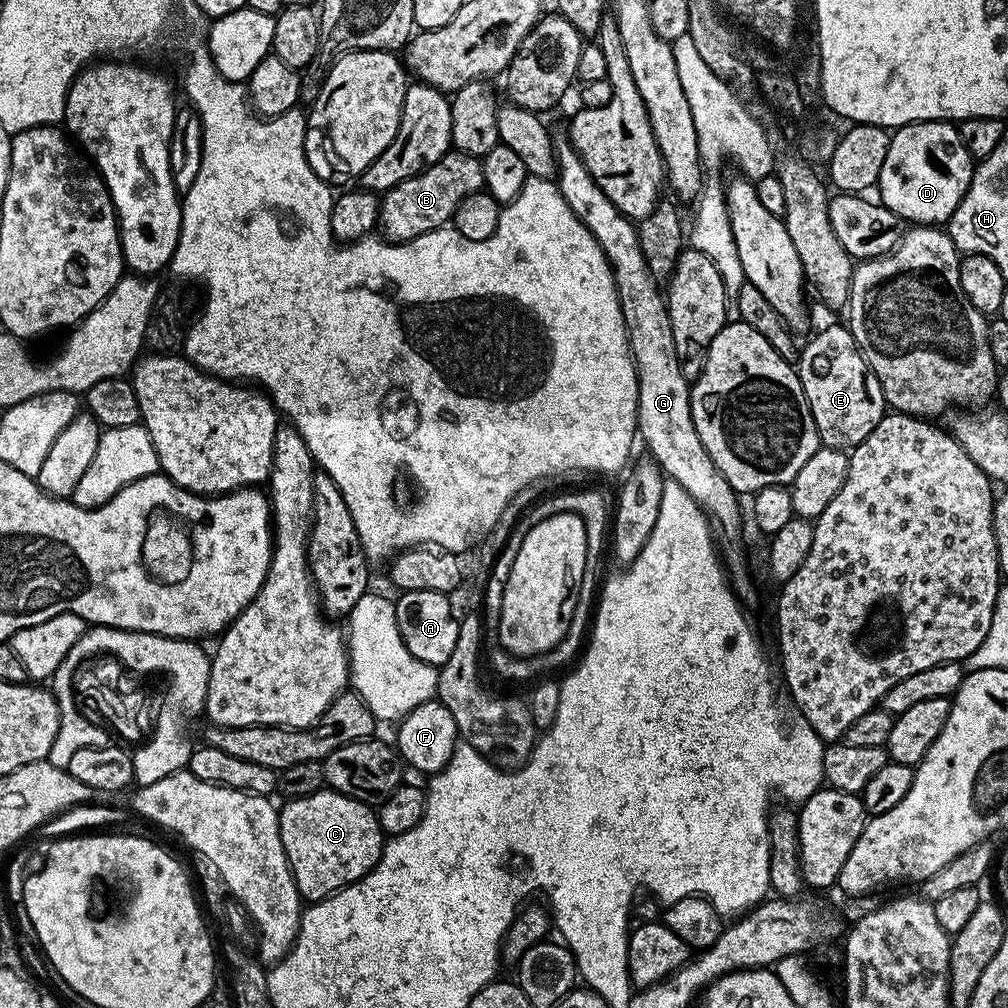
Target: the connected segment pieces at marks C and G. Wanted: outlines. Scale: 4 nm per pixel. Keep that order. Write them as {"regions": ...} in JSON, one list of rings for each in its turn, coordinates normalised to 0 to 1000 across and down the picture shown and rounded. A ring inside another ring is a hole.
{"regions":[[[[318,784],[308,788],[307,790],[296,790],[285,795],[283,802],[277,803],[278,807],[278,830],[280,831],[280,839],[286,848],[286,857],[290,861],[290,870],[294,876],[294,882],[298,884],[299,890],[306,895],[316,895],[322,893],[324,889],[328,889],[330,885],[335,885],[339,881],[345,880],[347,877],[358,873],[364,865],[368,865],[370,859],[375,855],[377,844],[381,841],[382,828],[377,824],[377,815],[374,807],[370,805],[366,799],[362,798],[360,794],[352,794],[346,790],[340,790],[337,786],[328,784]]],[[[566,142],[552,143],[552,162],[554,164],[554,186],[558,196],[569,208],[579,223],[589,232],[593,244],[598,248],[607,266],[607,275],[611,281],[611,291],[615,297],[615,307],[619,316],[619,325],[623,328],[623,346],[627,348],[627,358],[631,364],[631,424],[634,436],[644,444],[646,455],[659,467],[664,477],[670,477],[673,482],[688,494],[688,498],[697,506],[702,521],[706,527],[706,535],[712,545],[712,551],[720,564],[724,582],[739,600],[750,595],[750,579],[746,576],[746,567],[742,564],[742,552],[738,549],[738,516],[734,513],[735,493],[720,478],[718,471],[708,462],[704,450],[700,450],[700,442],[696,442],[696,435],[692,435],[692,427],[687,415],[687,391],[685,378],[677,371],[677,363],[673,363],[673,347],[669,347],[669,327],[665,327],[665,312],[660,291],[653,283],[652,275],[643,267],[643,261],[637,256],[637,248],[633,240],[633,226],[628,219],[617,213],[593,188],[593,181],[585,177],[585,169],[575,160],[575,154],[569,150]]]]}

